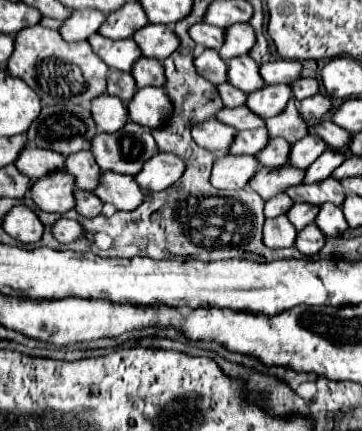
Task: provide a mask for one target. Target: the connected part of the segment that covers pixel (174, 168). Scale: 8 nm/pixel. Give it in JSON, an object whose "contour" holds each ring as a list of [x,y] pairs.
{"contour":[[[156,153],[156,157],[144,163],[144,171],[140,171],[140,175],[134,179],[146,193],[156,193],[172,187],[172,183],[176,183],[184,171],[186,163],[180,157],[172,153]]]}

